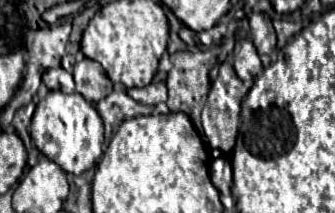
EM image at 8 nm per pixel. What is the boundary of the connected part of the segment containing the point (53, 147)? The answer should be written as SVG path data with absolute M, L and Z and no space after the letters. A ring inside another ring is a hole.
M49 91L45 99L41 99L35 107L29 133L43 155L73 175L81 175L83 171L95 167L97 159L103 153L103 121L97 109L87 103L81 93L67 95L63 91Z

